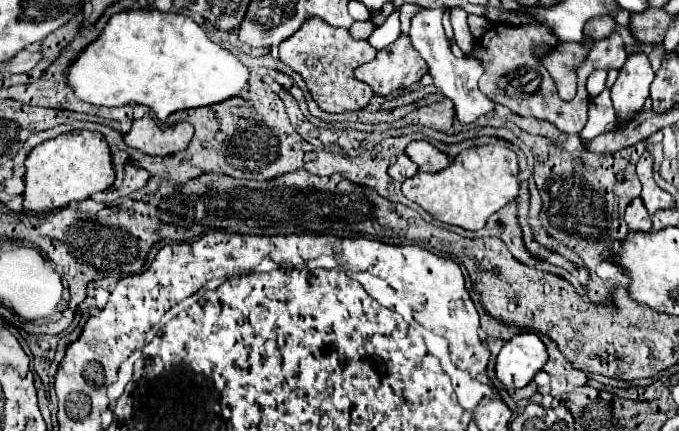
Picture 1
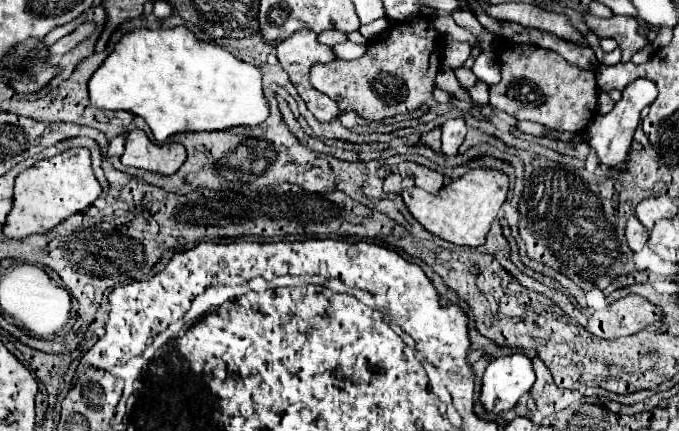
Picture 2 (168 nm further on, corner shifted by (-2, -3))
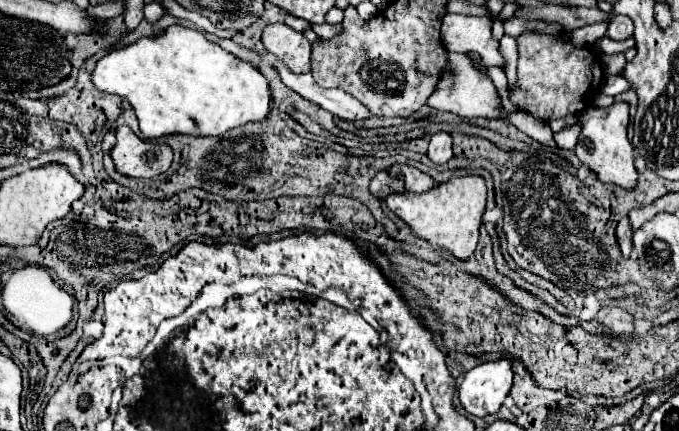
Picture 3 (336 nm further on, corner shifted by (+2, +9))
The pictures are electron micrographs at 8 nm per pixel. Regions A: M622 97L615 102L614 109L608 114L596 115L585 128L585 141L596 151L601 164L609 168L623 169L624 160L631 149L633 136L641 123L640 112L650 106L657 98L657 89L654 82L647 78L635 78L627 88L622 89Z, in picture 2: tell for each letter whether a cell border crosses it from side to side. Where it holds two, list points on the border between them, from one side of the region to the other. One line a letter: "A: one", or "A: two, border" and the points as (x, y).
A: one

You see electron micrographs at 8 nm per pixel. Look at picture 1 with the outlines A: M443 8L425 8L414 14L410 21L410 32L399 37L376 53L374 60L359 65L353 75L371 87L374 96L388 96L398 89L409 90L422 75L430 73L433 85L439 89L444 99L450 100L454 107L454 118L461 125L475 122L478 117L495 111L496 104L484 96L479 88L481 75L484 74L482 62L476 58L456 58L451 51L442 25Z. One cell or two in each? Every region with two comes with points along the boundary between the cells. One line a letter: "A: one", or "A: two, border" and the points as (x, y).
A: two, border (409, 35), (412, 46), (427, 65), (429, 72)

